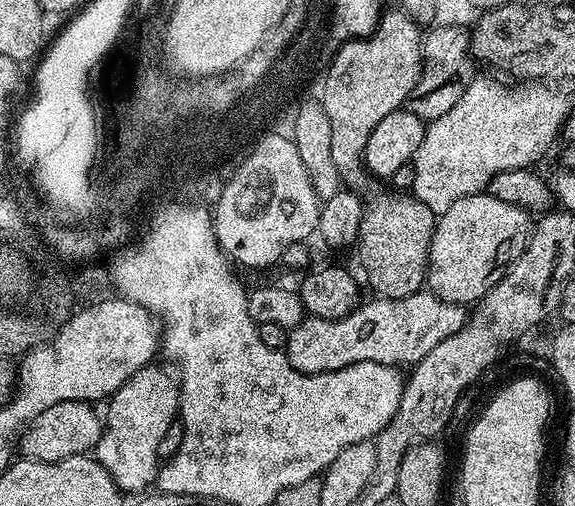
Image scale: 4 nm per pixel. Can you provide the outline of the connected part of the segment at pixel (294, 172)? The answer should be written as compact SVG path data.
M280 139L264 140L255 156L240 168L239 175L228 185L221 199L219 239L224 241L223 247L246 264L264 264L267 269L271 269L283 261L288 247L305 243L309 239L307 236L316 232L321 203L314 194L314 186L310 186L310 174L306 174L306 166L302 166L298 146Z

